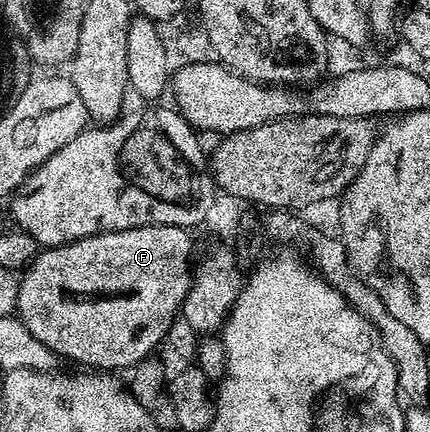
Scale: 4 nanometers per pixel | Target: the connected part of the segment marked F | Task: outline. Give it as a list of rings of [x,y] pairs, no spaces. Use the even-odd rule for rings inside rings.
[[[144,225],[114,233],[96,233],[90,237],[73,241],[69,245],[42,248],[31,264],[20,274],[16,316],[27,327],[27,331],[31,331],[31,335],[35,335],[35,339],[39,339],[39,343],[43,343],[43,347],[47,347],[51,352],[57,354],[58,358],[65,360],[66,357],[69,361],[78,361],[81,364],[78,366],[88,367],[93,371],[132,370],[135,365],[150,356],[160,346],[172,321],[179,317],[181,304],[189,290],[191,266],[195,261],[193,237],[189,233],[192,232],[184,225]]]

